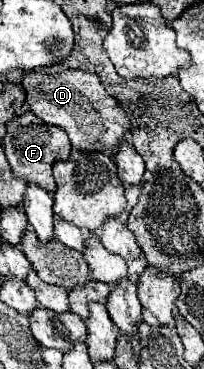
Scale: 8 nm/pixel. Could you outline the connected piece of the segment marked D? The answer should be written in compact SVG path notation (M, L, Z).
M65 70L59 74L39 74L29 72L21 82L27 104L35 116L39 116L47 124L85 124L85 148L93 148L93 152L105 152L115 156L119 150L119 142L127 140L131 134L129 116L119 108L117 100L107 94L101 80L93 72L83 70Z

